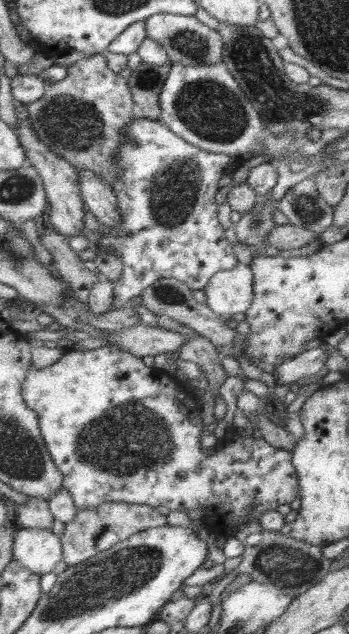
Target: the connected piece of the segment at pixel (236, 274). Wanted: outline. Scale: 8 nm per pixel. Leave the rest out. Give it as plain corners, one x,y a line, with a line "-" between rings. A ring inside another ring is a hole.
239,262
233,269
218,271
203,292
205,303
216,314
226,318
245,313
254,299
253,269

